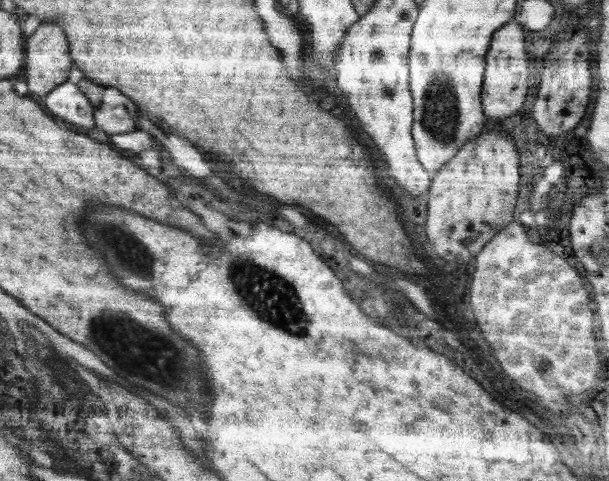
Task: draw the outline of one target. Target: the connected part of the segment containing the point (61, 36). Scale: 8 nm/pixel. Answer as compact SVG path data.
M55 23L41 25L39 29L33 32L33 35L26 38L24 47L23 68L25 69L25 79L31 96L35 98L46 96L52 89L63 82L67 82L73 61L69 57L69 47L67 47L65 33L61 31L59 25L55 25Z

